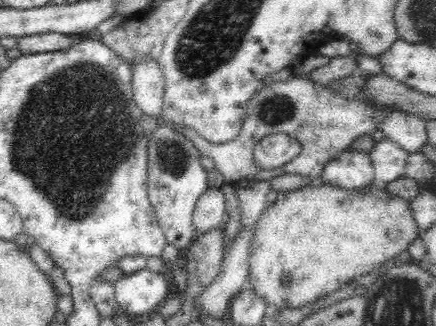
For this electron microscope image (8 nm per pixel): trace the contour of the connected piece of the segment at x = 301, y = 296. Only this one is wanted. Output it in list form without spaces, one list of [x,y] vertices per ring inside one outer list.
[[[306,181],[301,188],[279,192],[275,202],[261,213],[259,220],[254,226],[253,236],[250,238],[250,255],[248,258],[250,267],[246,287],[253,289],[257,295],[263,297],[266,306],[270,305],[273,309],[299,308],[334,292],[343,286],[343,284],[353,281],[355,276],[369,274],[381,265],[391,261],[400,252],[403,252],[403,250],[408,250],[408,246],[412,243],[412,240],[415,237],[419,237],[419,234],[418,224],[415,222],[412,210],[410,209],[410,201],[401,198],[401,196],[395,193],[390,193],[383,185],[372,182],[366,187],[345,189],[320,181]]]

